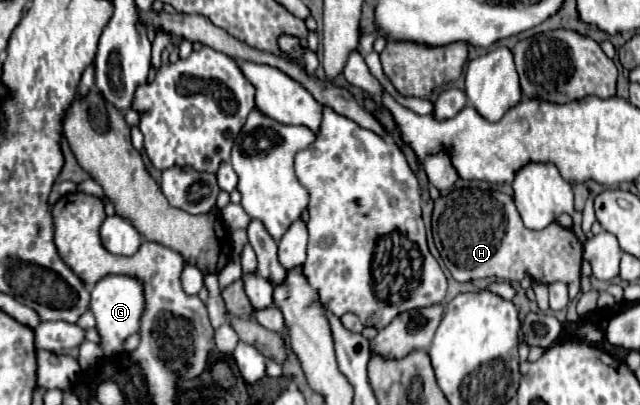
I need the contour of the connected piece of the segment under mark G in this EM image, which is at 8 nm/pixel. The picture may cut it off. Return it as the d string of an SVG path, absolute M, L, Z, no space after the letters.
M115 274L101 278L91 288L89 310L97 318L97 330L101 336L101 348L103 348L105 356L113 356L113 354L123 352L123 340L135 332L139 332L139 326L141 326L141 316L145 312L143 282L135 276L115 276Z

